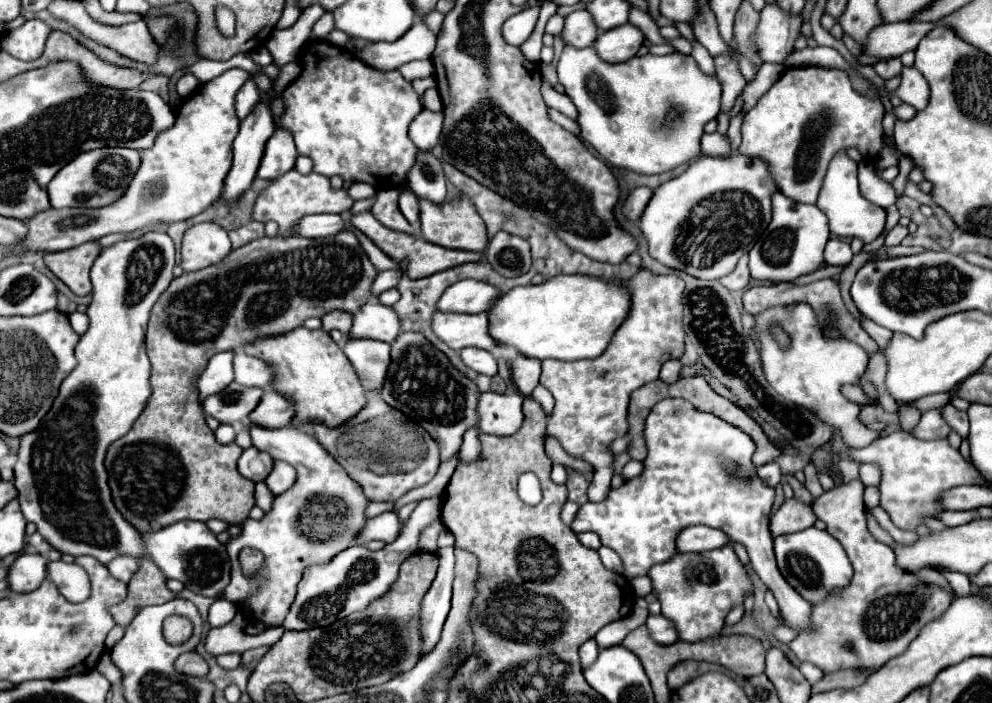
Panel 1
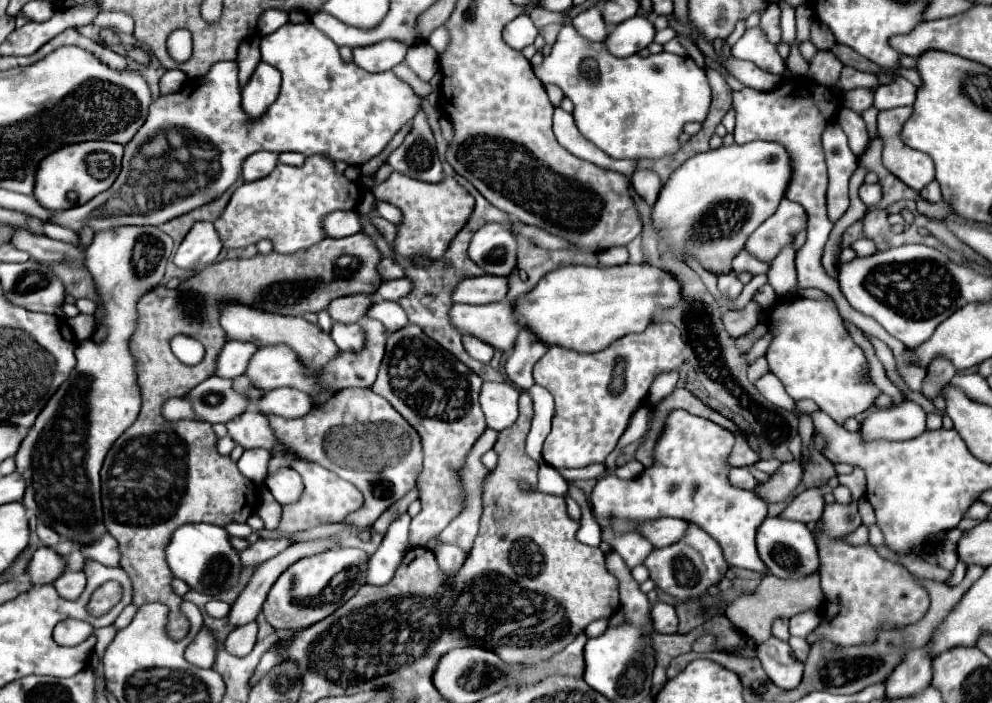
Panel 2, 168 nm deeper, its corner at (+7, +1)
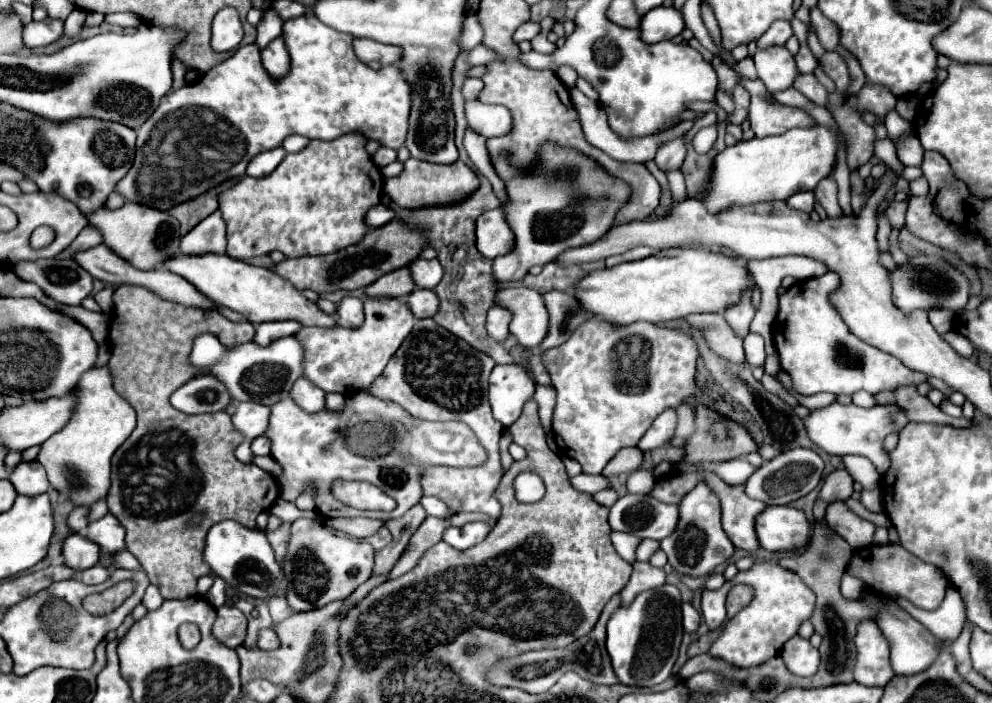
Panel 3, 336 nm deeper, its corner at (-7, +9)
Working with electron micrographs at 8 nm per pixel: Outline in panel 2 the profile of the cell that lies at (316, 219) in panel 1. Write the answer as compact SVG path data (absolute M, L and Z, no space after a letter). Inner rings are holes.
M334 211L326 215L324 229L330 237L348 237L362 231L360 215L356 211Z

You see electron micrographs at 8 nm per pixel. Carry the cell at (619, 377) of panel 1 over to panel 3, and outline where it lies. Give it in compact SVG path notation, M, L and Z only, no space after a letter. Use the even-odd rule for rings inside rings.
M584 321L564 345L548 349L542 355L544 367L558 391L558 403L552 423L558 453L562 457L576 459L582 465L584 473L600 475L604 465L616 455L618 449L634 447L640 441L656 415L660 415L666 407L676 409L696 391L696 359L696 341L684 329L668 329L652 323L608 327L600 321Z

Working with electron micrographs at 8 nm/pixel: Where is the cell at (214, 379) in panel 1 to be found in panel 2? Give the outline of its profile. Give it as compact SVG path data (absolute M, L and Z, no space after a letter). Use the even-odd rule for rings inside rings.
M228 341L218 357L216 375L226 377L226 379L234 379L234 377L242 375L256 351L258 351L258 345L254 345L254 343Z

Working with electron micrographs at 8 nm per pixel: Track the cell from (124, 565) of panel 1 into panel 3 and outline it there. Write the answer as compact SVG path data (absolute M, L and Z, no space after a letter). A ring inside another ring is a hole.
M110 513L104 515L102 519L90 523L86 537L106 553L116 553L116 551L126 549L124 527L120 527L120 521Z

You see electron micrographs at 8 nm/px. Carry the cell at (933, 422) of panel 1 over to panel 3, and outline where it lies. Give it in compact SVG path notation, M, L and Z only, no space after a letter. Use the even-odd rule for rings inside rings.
M832 403L824 409L816 409L810 411L810 415L806 417L806 431L808 437L826 453L830 455L864 455L868 457L874 467L878 469L880 475L884 475L884 471L888 469L888 453L882 449L882 441L886 435L890 433L898 433L900 429L904 429L904 425L908 423L906 413L894 403L894 405L874 405L870 409L858 407L854 403L850 405L840 405L840 403Z

